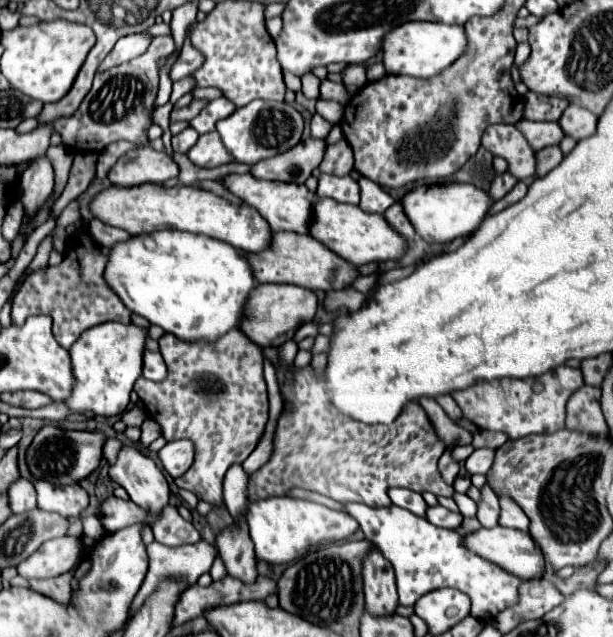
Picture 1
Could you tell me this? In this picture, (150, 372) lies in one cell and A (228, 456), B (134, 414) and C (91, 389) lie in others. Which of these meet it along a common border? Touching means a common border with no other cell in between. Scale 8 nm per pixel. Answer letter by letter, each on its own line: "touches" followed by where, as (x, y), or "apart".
A: touches (166, 368)
B: apart
C: touches (142, 362)

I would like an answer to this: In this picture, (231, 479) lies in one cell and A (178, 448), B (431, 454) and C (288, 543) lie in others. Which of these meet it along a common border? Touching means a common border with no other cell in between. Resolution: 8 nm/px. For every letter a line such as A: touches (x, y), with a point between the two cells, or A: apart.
A: apart
B: touches (247, 488)
C: touches (245, 510)

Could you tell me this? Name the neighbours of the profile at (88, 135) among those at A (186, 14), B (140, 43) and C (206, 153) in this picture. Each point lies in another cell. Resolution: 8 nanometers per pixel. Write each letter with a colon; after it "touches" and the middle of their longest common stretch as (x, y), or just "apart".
A: touches (173, 42)
B: touches (129, 60)
C: apart

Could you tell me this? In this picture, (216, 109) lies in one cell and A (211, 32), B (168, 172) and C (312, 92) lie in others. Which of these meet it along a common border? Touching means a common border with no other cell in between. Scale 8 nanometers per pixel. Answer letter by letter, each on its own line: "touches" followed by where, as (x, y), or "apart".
A: touches (229, 101)
B: apart
C: apart

